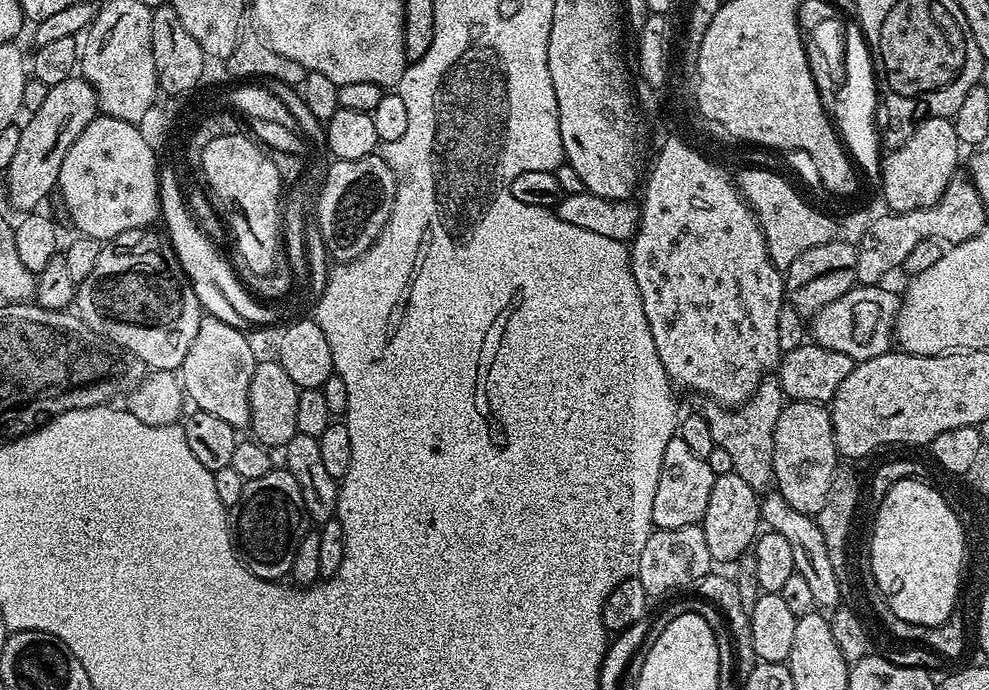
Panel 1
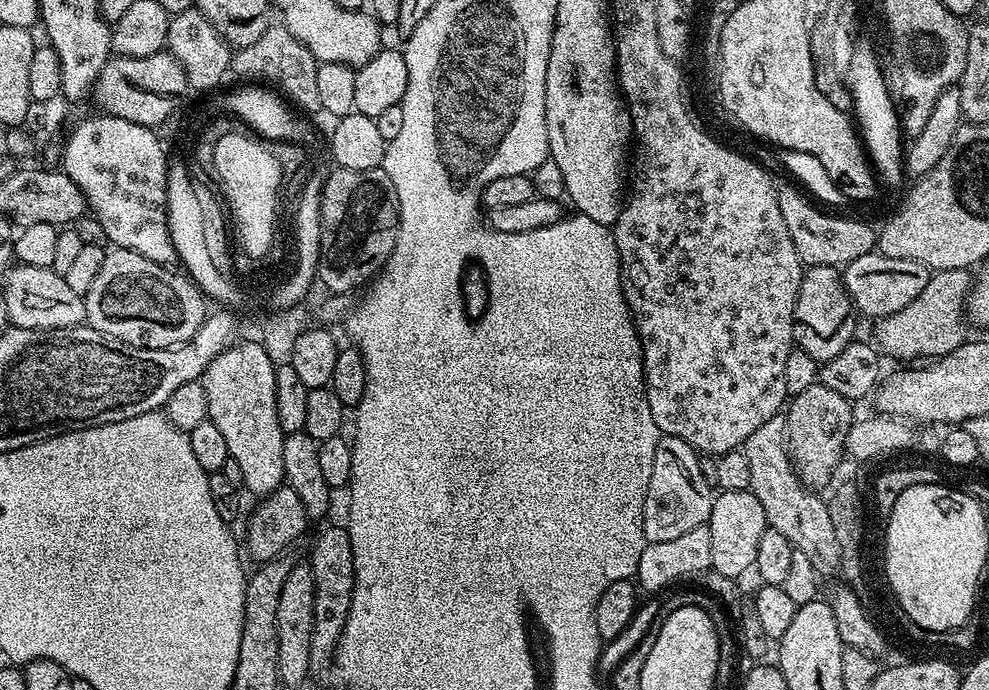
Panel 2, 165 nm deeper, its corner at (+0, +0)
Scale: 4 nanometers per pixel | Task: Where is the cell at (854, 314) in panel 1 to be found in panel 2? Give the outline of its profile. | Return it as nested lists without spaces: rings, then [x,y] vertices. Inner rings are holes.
[[[967,268],[933,271],[929,275],[926,287],[922,289],[922,294],[918,294],[918,298],[914,298],[910,306],[902,306],[902,310],[889,316],[881,316],[875,321],[875,343],[879,351],[885,357],[893,356],[896,360],[908,360],[904,362],[916,362],[921,358],[935,358],[953,352],[970,336],[966,305],[973,283],[973,273]]]

